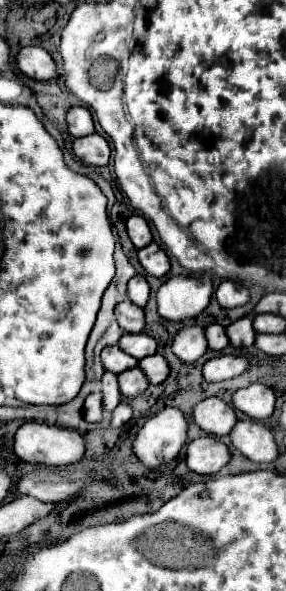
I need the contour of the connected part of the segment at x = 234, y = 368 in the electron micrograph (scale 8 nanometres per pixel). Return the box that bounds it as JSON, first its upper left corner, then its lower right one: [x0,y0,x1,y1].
[203,355,249,381]

